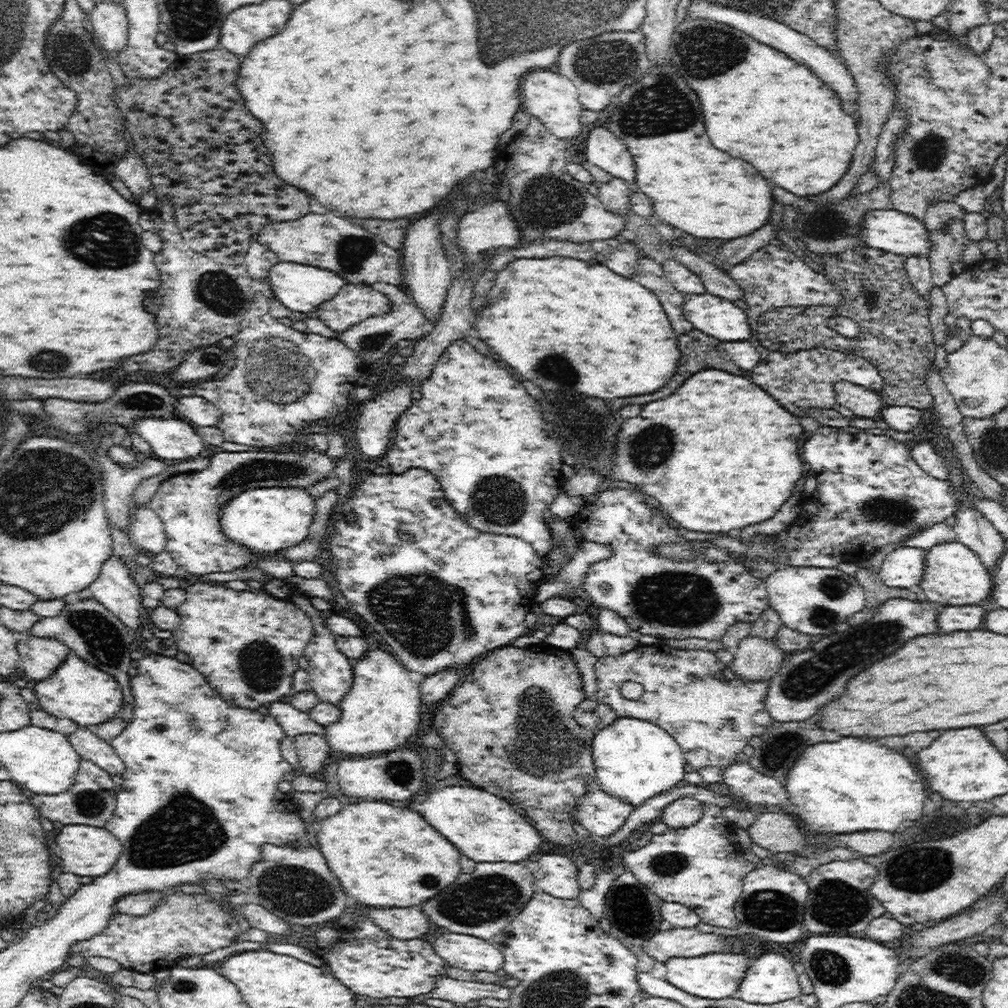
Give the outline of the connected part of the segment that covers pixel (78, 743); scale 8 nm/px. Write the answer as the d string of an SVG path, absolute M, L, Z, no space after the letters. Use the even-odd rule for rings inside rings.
M79 725L67 738L82 759L92 761L111 775L121 775L124 772L125 764L111 744L99 738L90 728Z

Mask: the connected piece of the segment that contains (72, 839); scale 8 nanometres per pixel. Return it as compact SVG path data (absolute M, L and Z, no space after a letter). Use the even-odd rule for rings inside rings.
M85 824L64 825L51 833L50 845L52 853L62 860L60 871L78 876L100 877L110 872L123 851L121 842L108 829Z

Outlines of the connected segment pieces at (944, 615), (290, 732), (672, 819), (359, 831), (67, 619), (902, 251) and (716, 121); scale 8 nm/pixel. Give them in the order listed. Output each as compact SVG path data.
M979 605L944 607L938 616L938 628L942 634L954 630L976 630L984 620L984 612Z
M284 701L271 703L269 714L277 720L288 736L296 737L306 733L326 736L325 726L314 721L309 711L302 712L291 703Z
M680 797L664 809L661 820L669 828L686 828L696 824L703 815L703 802L694 797Z
M378 799L345 804L338 814L321 820L316 836L332 874L338 876L346 892L367 907L406 908L422 904L460 874L460 850L436 832L420 812L396 808Z
M91 598L78 600L73 604L65 603L62 613L48 618L41 617L31 628L29 634L62 641L70 648L70 652L118 680L123 688L124 702L133 704L131 678L128 677L130 662L132 662L131 644L134 640L134 634L130 632L130 629L113 612L108 611L102 604Z
M894 208L864 214L860 244L904 257L926 257L930 252L930 239L924 221Z
M688 16L672 36L668 60L698 92L698 98L704 106L706 132L712 144L730 156L750 162L776 186L782 186L798 196L817 196L836 186L836 182L840 182L850 168L852 154L858 144L856 122L842 110L842 102L836 92L818 80L816 74L810 74L804 64L794 62L784 52L760 44L752 35L744 34L732 26Z

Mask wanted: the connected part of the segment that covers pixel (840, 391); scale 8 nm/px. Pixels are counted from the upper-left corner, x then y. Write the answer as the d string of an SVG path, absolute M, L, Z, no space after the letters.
M838 380L834 384L834 393L836 403L852 410L856 417L876 419L884 407L877 391L850 381Z

